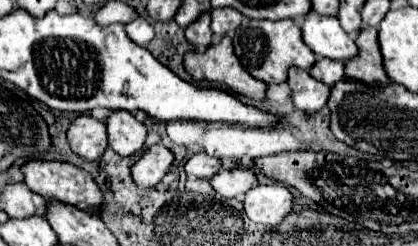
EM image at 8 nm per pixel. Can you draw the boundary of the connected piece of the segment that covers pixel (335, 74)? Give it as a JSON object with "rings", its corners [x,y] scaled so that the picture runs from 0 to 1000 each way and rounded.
{"rings":[[[763,236],[763,244],[749,260],[749,276],[739,285],[739,301],[744,301],[754,325],[763,325],[763,333],[782,341],[787,358],[797,358],[811,325],[825,317],[825,260],[821,260],[816,244]]]}

